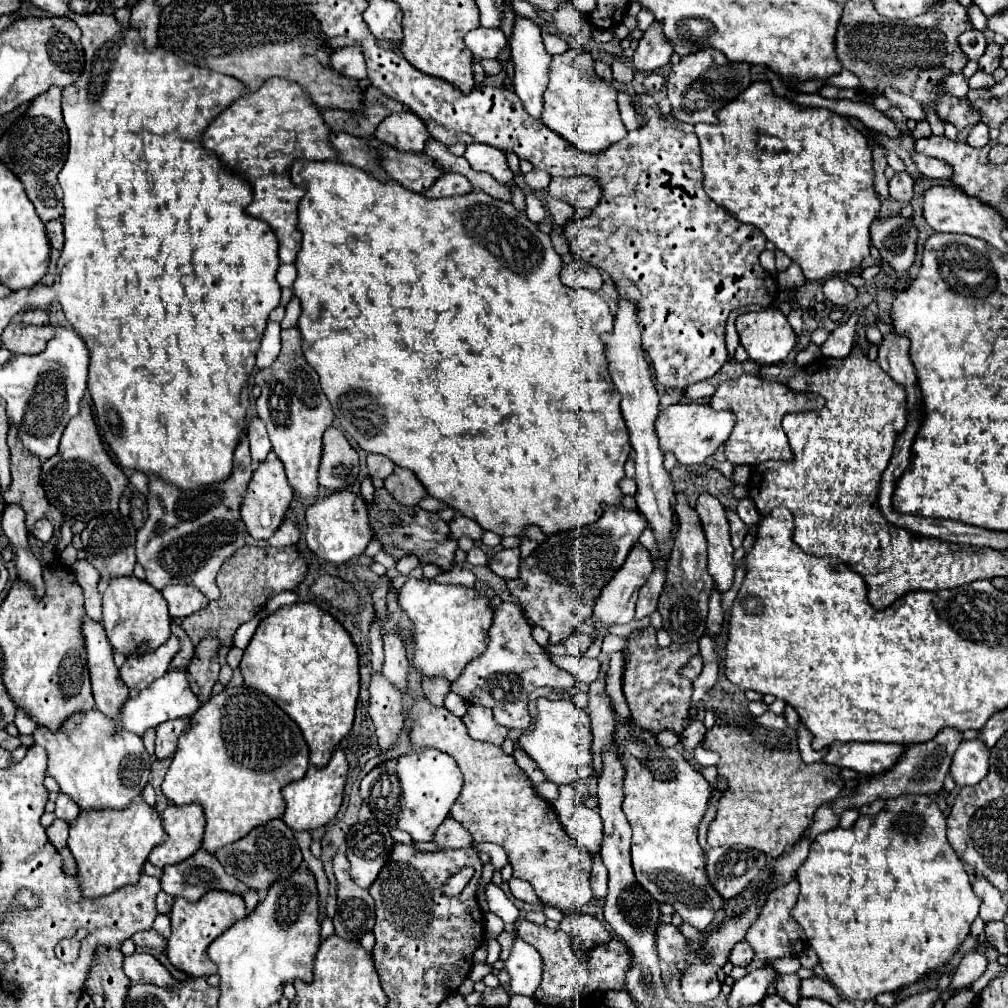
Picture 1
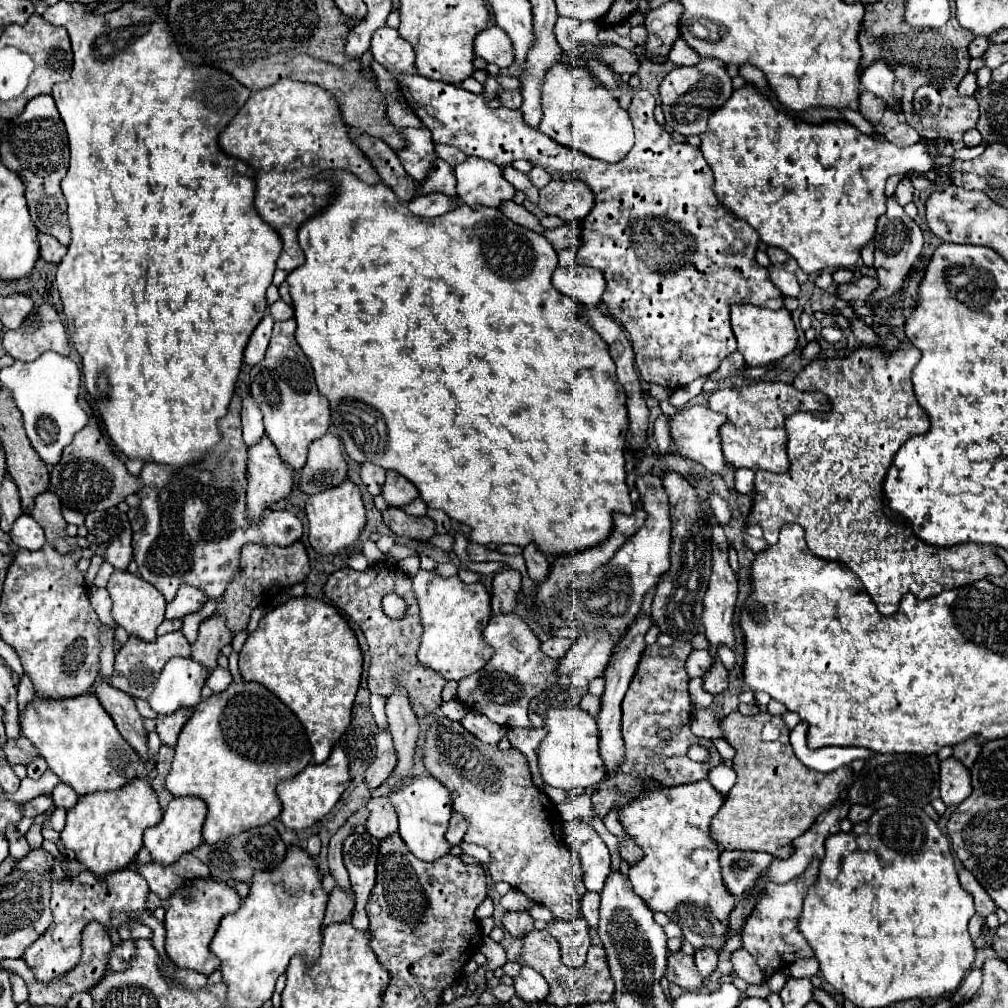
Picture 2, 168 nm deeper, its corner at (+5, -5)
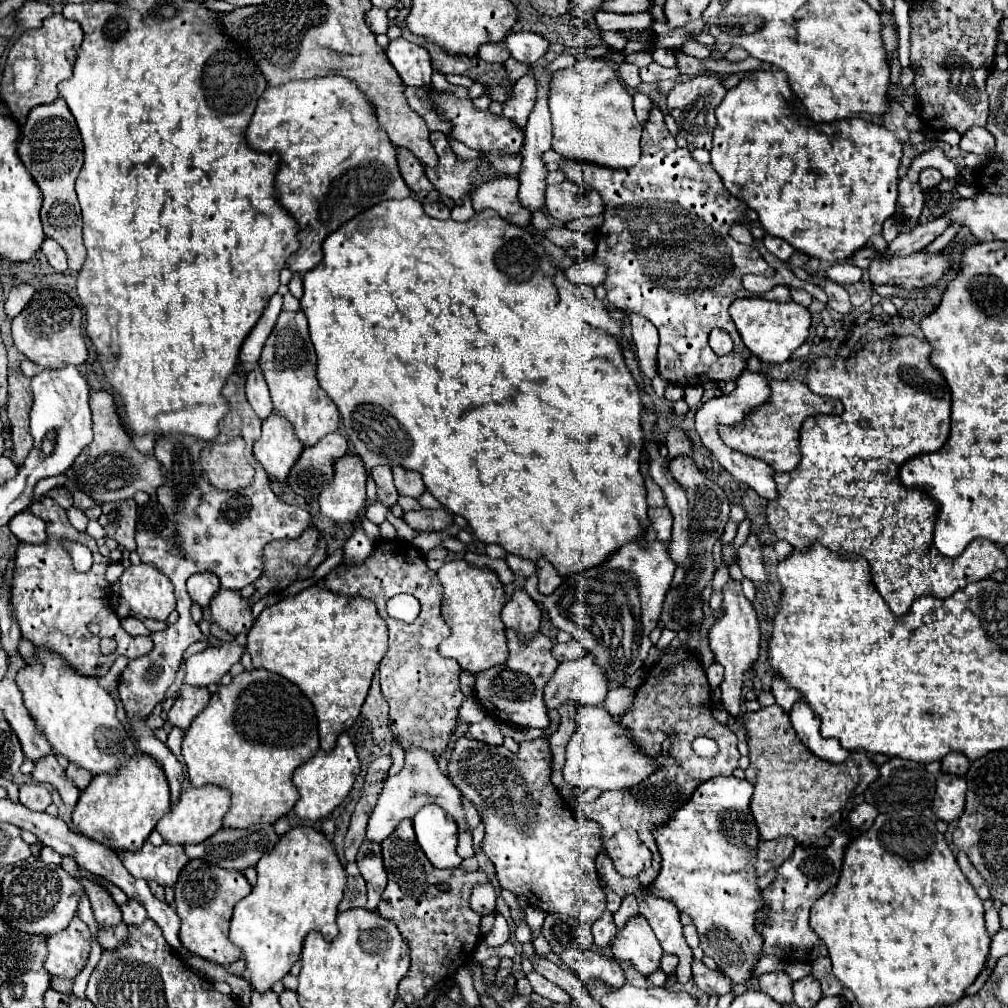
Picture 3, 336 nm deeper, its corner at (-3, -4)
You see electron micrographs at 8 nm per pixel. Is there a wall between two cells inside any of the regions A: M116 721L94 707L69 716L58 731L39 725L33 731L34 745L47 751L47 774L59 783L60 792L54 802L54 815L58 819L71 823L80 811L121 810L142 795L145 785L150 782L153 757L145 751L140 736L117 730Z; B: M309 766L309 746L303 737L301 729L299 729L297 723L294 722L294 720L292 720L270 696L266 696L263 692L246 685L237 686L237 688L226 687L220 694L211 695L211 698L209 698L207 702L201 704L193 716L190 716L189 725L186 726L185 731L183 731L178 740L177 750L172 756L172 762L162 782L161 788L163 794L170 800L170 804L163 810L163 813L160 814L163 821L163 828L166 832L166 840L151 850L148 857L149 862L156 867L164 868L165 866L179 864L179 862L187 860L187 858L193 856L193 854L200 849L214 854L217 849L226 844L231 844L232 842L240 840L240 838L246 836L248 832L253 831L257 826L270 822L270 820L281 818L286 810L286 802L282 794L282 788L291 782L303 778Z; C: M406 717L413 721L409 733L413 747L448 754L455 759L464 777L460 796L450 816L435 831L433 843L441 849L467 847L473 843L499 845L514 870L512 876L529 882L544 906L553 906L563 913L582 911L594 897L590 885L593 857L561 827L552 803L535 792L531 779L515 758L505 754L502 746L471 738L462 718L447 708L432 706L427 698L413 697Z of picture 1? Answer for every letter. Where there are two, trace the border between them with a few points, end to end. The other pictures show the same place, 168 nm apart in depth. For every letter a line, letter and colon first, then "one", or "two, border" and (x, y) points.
A: two, border (60, 791), (63, 791), (80, 810)
B: two, border (170, 803), (183, 805), (195, 802), (202, 807), (205, 819), (201, 843), (202, 848)
C: two, border (450, 816), (460, 823), (470, 834), (474, 842)

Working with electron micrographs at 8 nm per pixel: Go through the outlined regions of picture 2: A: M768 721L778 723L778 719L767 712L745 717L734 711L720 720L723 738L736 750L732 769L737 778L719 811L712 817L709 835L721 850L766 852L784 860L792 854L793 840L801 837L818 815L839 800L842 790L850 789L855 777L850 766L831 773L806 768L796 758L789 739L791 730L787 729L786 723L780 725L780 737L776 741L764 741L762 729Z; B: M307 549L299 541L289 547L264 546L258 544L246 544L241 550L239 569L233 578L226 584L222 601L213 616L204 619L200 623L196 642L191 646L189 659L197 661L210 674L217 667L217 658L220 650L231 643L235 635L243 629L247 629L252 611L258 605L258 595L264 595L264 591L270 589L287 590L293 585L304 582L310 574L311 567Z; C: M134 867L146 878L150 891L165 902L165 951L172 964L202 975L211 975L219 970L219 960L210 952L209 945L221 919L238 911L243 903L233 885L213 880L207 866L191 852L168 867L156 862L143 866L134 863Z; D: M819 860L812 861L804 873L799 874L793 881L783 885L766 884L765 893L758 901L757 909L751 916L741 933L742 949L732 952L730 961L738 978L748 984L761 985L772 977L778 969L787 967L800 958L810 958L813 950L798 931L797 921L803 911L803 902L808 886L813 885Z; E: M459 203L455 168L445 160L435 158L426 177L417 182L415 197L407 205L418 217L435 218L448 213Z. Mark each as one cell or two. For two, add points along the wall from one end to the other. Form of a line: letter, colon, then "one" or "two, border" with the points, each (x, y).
A: one
B: two, border (213, 615), (218, 614), (224, 621), (225, 627), (234, 635)
C: two, border (210, 878), (189, 880), (164, 901)
D: two, border (742, 948), (755, 960), (762, 973), (763, 982)
E: two, border (415, 196), (433, 191), (456, 196)

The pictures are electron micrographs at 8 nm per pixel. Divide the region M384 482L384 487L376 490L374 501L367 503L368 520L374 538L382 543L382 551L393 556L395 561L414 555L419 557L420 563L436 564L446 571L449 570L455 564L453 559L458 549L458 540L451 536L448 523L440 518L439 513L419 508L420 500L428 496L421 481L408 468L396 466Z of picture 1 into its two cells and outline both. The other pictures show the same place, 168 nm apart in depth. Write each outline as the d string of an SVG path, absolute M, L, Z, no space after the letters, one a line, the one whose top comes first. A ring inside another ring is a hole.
M396 466L391 476L384 482L387 492L404 506L418 506L420 500L428 496L428 492L414 472L408 468L402 468L402 466Z
M385 487L377 489L374 501L367 503L368 520L370 520L374 538L382 543L382 551L393 556L395 561L408 555L418 556L420 563L436 564L446 571L454 563L458 543L451 532L448 523L440 518L439 513L427 512L419 506L404 506L399 504Z

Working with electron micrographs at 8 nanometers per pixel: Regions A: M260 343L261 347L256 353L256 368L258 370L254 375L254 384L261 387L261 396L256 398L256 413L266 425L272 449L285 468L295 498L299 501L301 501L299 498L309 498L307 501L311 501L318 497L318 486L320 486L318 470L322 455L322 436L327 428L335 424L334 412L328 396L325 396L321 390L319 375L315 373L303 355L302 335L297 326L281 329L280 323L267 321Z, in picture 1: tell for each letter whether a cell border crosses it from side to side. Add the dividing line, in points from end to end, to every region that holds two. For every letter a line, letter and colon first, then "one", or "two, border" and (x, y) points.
A: two, border (282, 329), (279, 332), (280, 349), (278, 354), (269, 365), (258, 369)

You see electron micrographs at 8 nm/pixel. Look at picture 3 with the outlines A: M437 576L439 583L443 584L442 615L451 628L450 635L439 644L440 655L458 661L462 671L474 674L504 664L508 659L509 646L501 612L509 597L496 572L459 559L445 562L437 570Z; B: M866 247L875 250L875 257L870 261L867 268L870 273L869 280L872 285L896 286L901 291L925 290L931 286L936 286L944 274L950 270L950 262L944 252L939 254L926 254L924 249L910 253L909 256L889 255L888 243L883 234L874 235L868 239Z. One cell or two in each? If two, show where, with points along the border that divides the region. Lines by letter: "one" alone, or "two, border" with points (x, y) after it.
A: one
B: one

